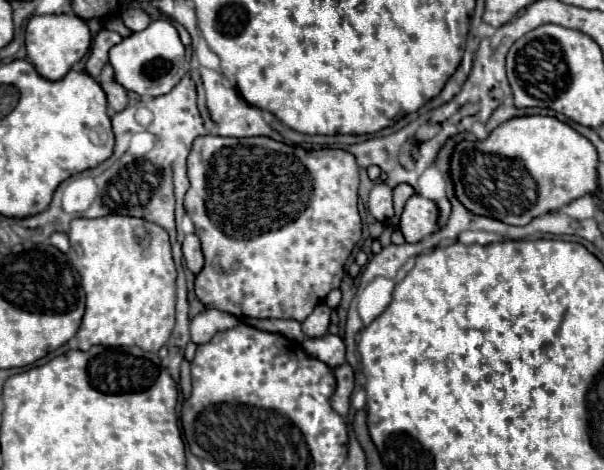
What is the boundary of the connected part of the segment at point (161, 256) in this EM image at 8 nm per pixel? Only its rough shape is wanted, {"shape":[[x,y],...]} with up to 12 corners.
{"shape":[[75,218],[79,350],[157,352],[175,326],[167,232]]}

